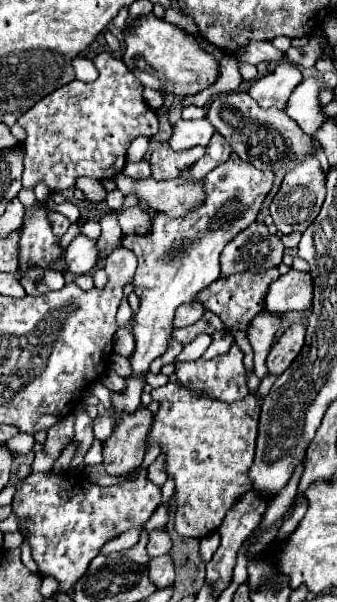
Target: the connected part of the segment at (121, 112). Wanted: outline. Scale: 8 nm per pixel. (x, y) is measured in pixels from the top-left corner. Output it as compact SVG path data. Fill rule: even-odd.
M103 52L95 60L99 68L99 78L91 84L73 80L65 88L49 94L45 100L37 102L29 112L25 112L19 124L27 130L25 140L25 170L23 170L23 188L33 188L39 182L45 182L53 190L67 190L75 186L75 180L89 176L95 180L111 180L125 168L125 154L133 138L137 136L155 136L157 134L157 116L139 96L141 86L135 74L115 56Z

